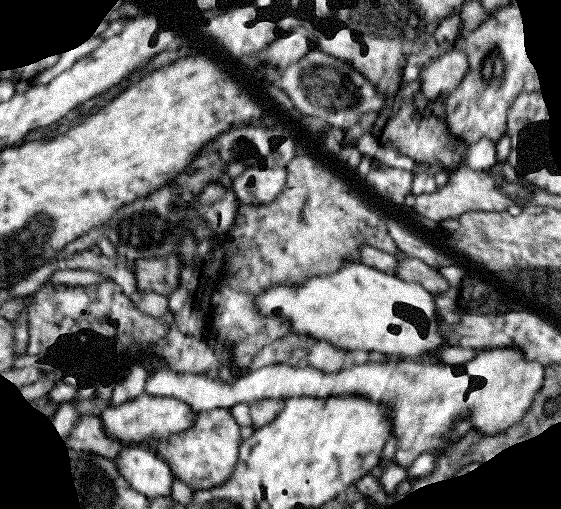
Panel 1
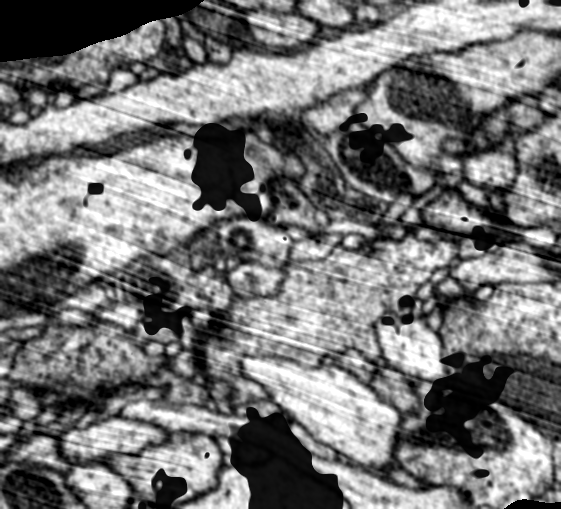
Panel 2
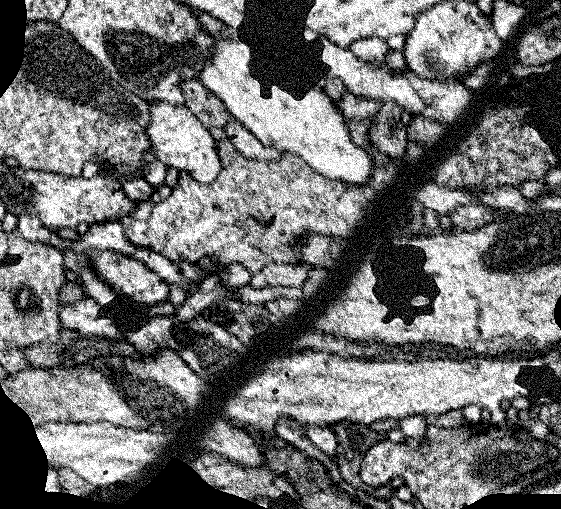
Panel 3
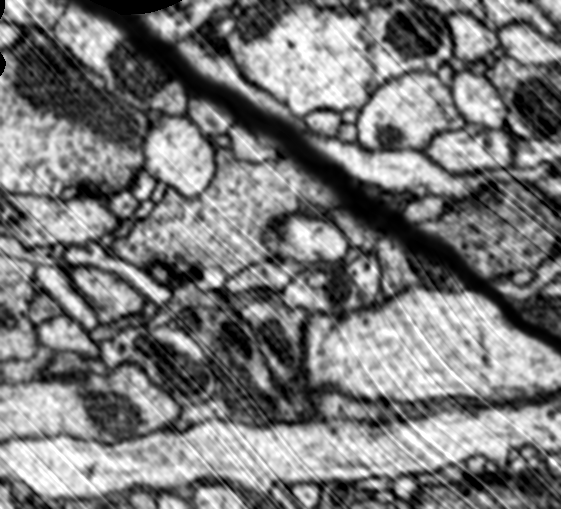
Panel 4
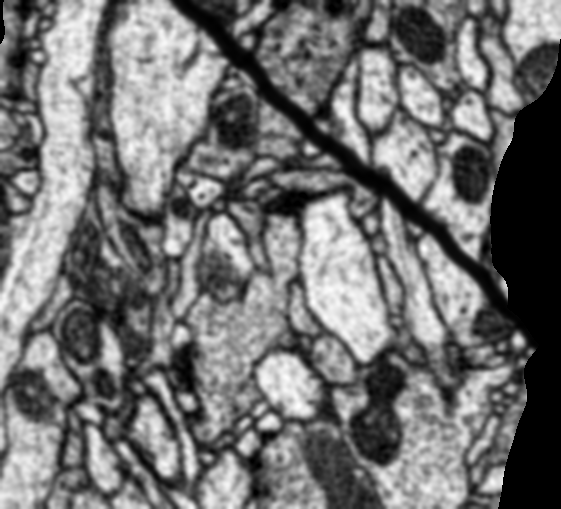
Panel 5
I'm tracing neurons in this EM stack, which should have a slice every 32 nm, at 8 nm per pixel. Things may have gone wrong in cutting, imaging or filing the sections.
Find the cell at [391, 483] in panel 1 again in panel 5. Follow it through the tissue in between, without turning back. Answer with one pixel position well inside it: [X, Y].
[410, 432]

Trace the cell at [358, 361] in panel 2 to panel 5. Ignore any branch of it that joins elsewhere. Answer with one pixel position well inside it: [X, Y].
[299, 317]

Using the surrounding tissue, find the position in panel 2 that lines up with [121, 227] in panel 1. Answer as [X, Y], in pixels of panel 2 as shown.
[139, 277]

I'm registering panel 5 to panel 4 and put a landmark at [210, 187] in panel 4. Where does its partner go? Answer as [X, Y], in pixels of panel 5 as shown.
[265, 355]

